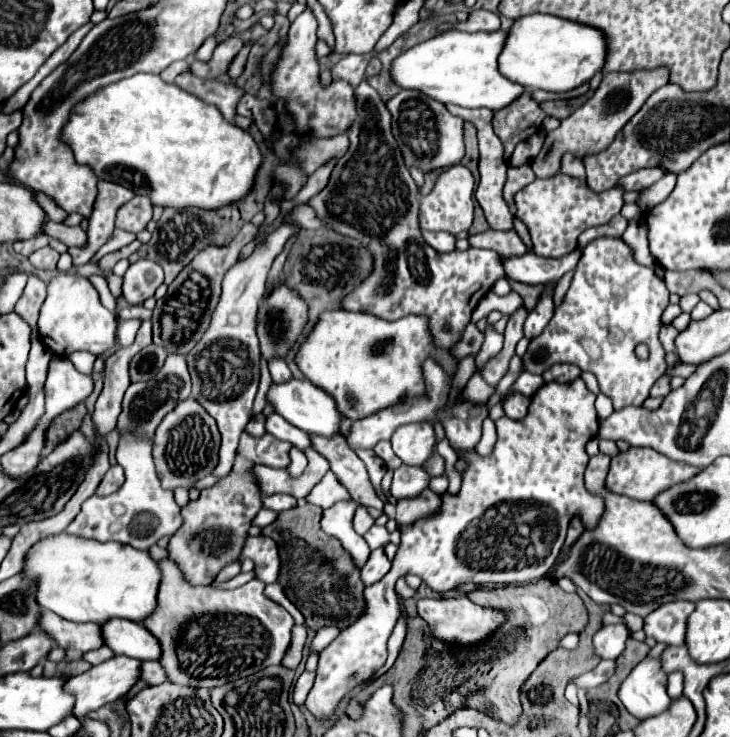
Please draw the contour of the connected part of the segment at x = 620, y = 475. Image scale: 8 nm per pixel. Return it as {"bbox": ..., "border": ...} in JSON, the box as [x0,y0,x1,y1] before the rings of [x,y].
{"bbox":[606,448,700,500],"border":[[[628,448],[626,452],[620,452],[616,458],[612,458],[610,472],[606,478],[606,490],[612,494],[636,498],[636,500],[654,500],[656,494],[662,494],[670,486],[676,486],[680,482],[686,482],[688,478],[694,478],[700,472],[696,466],[688,466],[682,462],[674,462],[662,454],[658,454],[652,448]]]}

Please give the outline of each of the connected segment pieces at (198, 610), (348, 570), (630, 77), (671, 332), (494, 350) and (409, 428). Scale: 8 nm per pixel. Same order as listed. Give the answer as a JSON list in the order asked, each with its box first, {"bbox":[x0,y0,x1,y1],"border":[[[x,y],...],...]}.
[{"bbox":[142,560,294,688],"border":[[[160,560],[162,582],[158,590],[158,608],[142,624],[160,640],[162,658],[168,678],[180,686],[214,688],[236,678],[250,676],[270,664],[280,664],[292,642],[294,618],[276,602],[264,596],[264,582],[250,580],[234,590],[216,590],[212,586],[192,586],[182,578],[180,568],[172,560]]]},{"bbox":[262,504,364,630],"border":[[[306,504],[304,508],[296,506],[280,512],[272,526],[262,528],[262,534],[272,538],[280,548],[282,570],[278,582],[284,586],[286,596],[304,614],[306,624],[312,630],[332,624],[344,630],[354,622],[354,614],[364,610],[364,584],[360,580],[360,570],[352,564],[352,558],[344,552],[340,542],[334,536],[322,532],[320,518],[322,508],[314,504]]]},{"bbox":[530,66,670,178],"border":[[[666,66],[654,68],[654,70],[634,70],[634,72],[608,72],[604,74],[598,90],[592,94],[592,98],[580,106],[574,114],[570,114],[566,120],[560,122],[556,130],[552,130],[546,136],[544,148],[530,164],[536,178],[550,178],[558,174],[560,170],[560,158],[570,152],[578,158],[584,154],[596,154],[608,146],[608,142],[614,140],[620,128],[644,106],[644,102],[654,94],[658,88],[670,82],[670,70]]]},{"bbox":[660,324,678,352],"border":[[[664,324],[660,328],[660,342],[662,342],[666,352],[674,352],[674,338],[676,338],[676,334],[678,334],[678,330],[674,326],[670,326],[670,324]]]},{"bbox":[476,324,504,366],"border":[[[488,324],[486,326],[486,340],[480,348],[480,354],[476,356],[476,366],[484,366],[484,362],[488,362],[488,358],[494,358],[502,350],[502,342],[504,342],[504,336],[498,334],[492,324]]]},{"bbox":[392,422,436,466],"border":[[[412,422],[400,426],[392,436],[396,456],[410,466],[422,466],[436,448],[436,434],[430,422]]]}]

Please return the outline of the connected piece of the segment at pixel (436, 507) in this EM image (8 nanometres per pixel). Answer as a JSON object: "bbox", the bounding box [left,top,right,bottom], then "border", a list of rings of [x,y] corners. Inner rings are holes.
{"bbox":[396,488,440,524],"border":[[[426,488],[418,498],[414,500],[400,500],[396,504],[396,522],[398,524],[416,524],[418,520],[430,518],[432,514],[440,512],[440,496]]]}

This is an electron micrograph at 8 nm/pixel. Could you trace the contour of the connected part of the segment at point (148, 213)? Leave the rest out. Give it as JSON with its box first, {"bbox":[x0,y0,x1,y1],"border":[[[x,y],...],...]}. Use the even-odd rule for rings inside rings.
{"bbox":[116,196,152,234],"border":[[[136,196],[130,202],[126,202],[118,214],[116,214],[116,228],[122,228],[126,232],[138,234],[146,228],[146,224],[152,218],[152,204],[150,198]]]}

